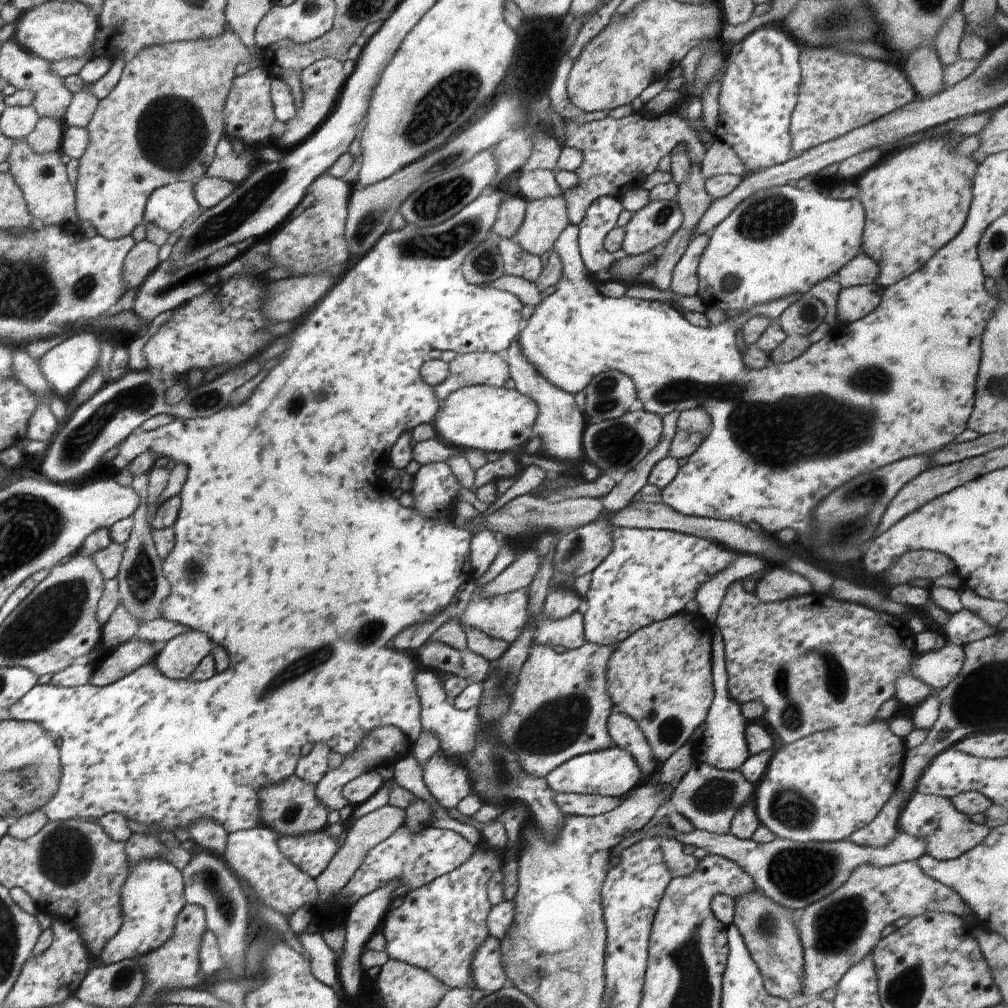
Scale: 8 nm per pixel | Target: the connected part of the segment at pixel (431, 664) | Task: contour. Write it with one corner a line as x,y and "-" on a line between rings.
426,642
419,649
418,659
426,668
432,668
439,675
457,675
463,667
458,650
444,642

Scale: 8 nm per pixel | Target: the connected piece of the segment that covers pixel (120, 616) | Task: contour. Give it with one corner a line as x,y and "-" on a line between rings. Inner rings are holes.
118,605
106,624
101,627
101,643
113,651
135,637
138,625
139,620
132,618
124,606

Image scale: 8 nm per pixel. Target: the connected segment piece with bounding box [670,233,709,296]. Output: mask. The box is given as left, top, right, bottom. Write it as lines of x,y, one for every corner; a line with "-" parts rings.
700,234
693,237
688,243
682,258
676,264
670,291
681,296
694,296
698,290
697,268
708,246
709,234

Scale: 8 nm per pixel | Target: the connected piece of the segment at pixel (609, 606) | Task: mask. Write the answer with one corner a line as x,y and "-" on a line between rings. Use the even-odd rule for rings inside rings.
613,526
612,542
612,552
590,573
590,588
582,598
588,604
588,610
583,615
585,640
606,646
618,645
636,630
678,614
690,600
696,598
696,592
704,582
720,574
730,562
741,555
706,538
660,529

